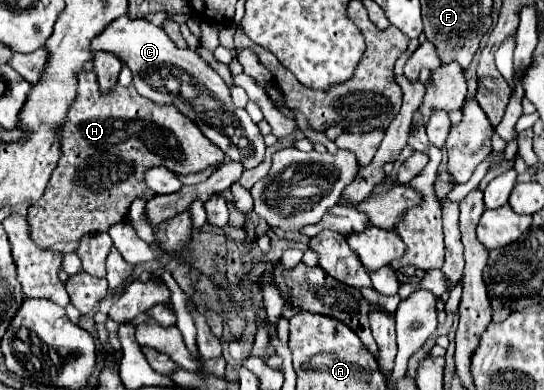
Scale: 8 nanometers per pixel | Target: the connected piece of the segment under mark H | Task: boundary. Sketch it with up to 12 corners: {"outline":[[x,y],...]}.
{"outline":[[91,70],[63,154],[27,212],[43,248],[107,232],[149,164],[195,174],[225,154],[133,84]]}

